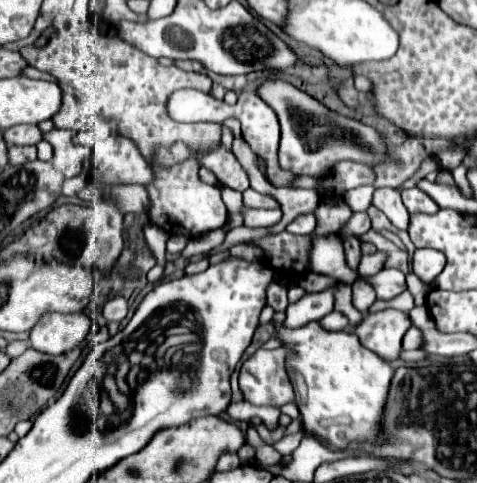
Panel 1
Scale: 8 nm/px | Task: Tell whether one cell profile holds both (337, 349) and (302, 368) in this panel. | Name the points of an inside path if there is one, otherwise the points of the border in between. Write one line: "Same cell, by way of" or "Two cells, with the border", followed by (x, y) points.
Same cell, by way of (303, 365)

